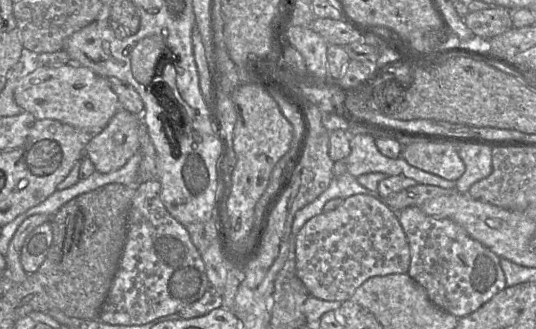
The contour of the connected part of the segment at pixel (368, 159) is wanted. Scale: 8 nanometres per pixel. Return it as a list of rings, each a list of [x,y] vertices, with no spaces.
[[[370,134],[350,136],[350,155],[345,159],[347,172],[354,177],[368,173],[384,173],[387,176],[405,176],[418,184],[455,188],[455,181],[443,179],[411,166],[402,156],[397,159],[385,157],[378,150],[375,138]]]

